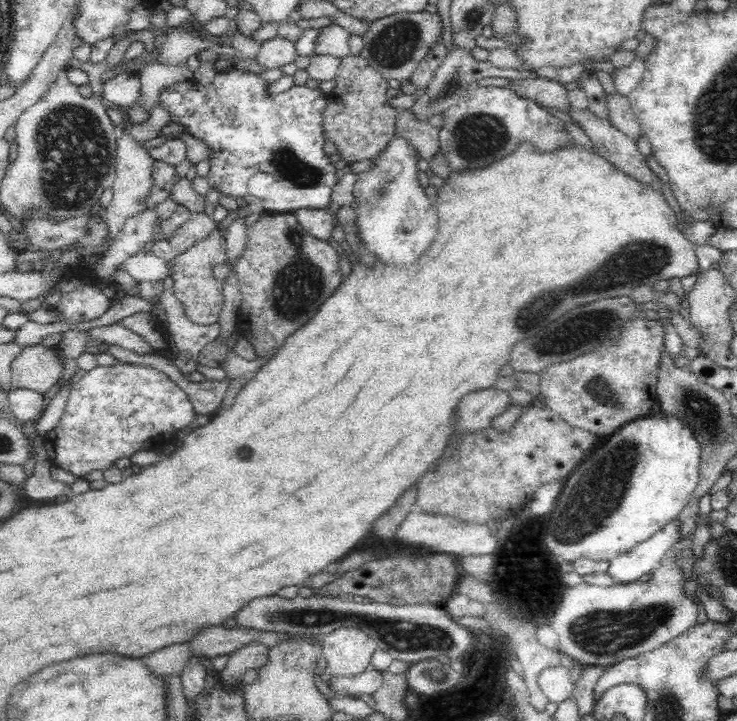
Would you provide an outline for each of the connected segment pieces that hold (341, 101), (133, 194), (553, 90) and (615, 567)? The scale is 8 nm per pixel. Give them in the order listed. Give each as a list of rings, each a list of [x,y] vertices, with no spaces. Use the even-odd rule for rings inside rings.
[[[350,53],[339,59],[333,80],[334,86],[325,94],[325,103],[321,108],[322,138],[325,142],[332,142],[338,156],[348,163],[368,160],[382,150],[395,133],[396,120],[401,112],[394,108],[392,98],[388,96],[388,79],[376,72],[364,57]]]
[[[124,130],[118,136],[118,162],[116,166],[115,179],[111,184],[113,192],[112,199],[106,204],[106,214],[108,225],[113,230],[114,239],[116,234],[120,232],[125,226],[125,223],[138,215],[140,212],[148,209],[146,200],[150,198],[150,192],[153,184],[153,162],[154,160],[148,156],[145,148],[138,146],[128,135],[127,131]]]
[[[506,78],[506,88],[526,100],[534,101],[550,110],[570,113],[574,108],[568,101],[566,89],[562,84],[548,78]]]
[[[680,514],[668,519],[647,539],[631,546],[626,552],[610,559],[608,573],[620,582],[632,582],[643,574],[652,573],[661,564],[672,546],[682,539],[682,517]]]

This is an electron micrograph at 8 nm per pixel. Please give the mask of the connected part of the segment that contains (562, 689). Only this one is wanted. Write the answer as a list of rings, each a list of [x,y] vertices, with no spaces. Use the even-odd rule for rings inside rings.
[[[563,665],[551,666],[540,672],[537,683],[549,702],[560,705],[573,695],[573,681]]]

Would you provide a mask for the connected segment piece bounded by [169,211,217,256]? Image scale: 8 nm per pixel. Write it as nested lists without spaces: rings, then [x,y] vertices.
[[[193,212],[186,225],[182,226],[178,235],[169,242],[174,254],[184,255],[194,244],[206,238],[216,225],[213,218],[210,218],[206,212]]]

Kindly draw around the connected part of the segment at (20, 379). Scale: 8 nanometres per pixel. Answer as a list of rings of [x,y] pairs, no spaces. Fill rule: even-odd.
[[[41,344],[25,349],[11,367],[11,388],[29,388],[43,395],[67,372],[65,365],[54,356],[51,348]]]

